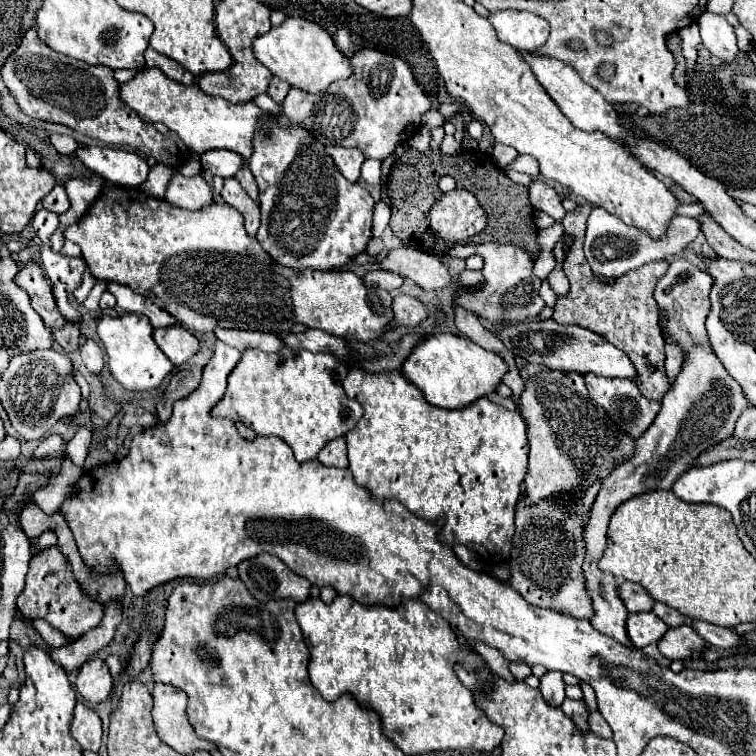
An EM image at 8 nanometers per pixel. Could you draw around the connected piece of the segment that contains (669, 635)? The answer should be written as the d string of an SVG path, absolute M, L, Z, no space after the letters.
M683 625L677 629L669 629L665 633L665 637L661 637L661 641L657 641L657 647L659 647L661 655L665 655L667 659L683 661L689 657L699 657L705 651L707 643L699 635L693 635L691 627Z

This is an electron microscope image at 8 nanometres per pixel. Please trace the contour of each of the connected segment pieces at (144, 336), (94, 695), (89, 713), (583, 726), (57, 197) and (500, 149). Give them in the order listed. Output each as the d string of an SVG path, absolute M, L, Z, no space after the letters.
M123 313L117 317L103 317L97 325L99 339L107 351L109 357L109 371L111 375L131 391L145 391L145 389L155 389L161 385L167 373L171 373L173 363L165 359L165 355L159 351L157 343L153 341L153 327L145 315L137 313Z
M93 657L85 665L81 665L75 681L75 689L85 703L95 705L105 701L113 689L113 679L109 675L109 669L105 667L105 661Z
M77 703L71 719L71 737L87 751L99 751L101 747L101 719L85 703Z
M565 699L561 709L577 723L577 727L581 731L587 731L587 705L583 701L573 701L573 699Z
M57 185L45 199L43 199L43 207L49 209L49 211L55 211L55 213L65 213L71 205L69 205L69 197L65 193L65 187L63 185Z
M497 143L495 149L493 149L493 159L501 165L501 167L507 167L511 161L515 161L519 157L519 153L513 149L513 147L507 147L507 145L501 145Z

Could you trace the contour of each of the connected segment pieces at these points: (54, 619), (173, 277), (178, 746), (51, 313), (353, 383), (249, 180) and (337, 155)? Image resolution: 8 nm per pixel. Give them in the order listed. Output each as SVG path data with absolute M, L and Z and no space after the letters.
M57 547L33 555L27 573L27 585L23 595L19 595L17 599L17 607L25 617L45 619L53 629L63 633L67 639L79 639L85 631L97 627L103 615L101 603L93 603L93 599L85 599L85 595L77 591L73 575L69 575L69 563L65 563L65 555L61 555Z
M111 187L107 189L103 195L99 195L93 205L85 211L85 215L69 225L65 231L63 231L65 239L77 243L81 247L81 255L87 263L87 267L91 269L93 277L99 279L99 281L115 281L115 283L121 283L121 285L129 285L135 293L151 299L155 305L159 305L161 309L169 311L173 317L179 319L179 323L185 327L185 329L191 329L191 331L199 331L199 333L213 333L213 329L217 327L233 327L233 329L255 329L255 331L265 331L265 333L287 333L295 323L303 323L307 327L313 327L313 329L321 329L321 331L329 331L331 335L341 335L349 341L375 341L379 339L389 323L393 321L393 309L391 309L391 295L385 293L385 289L379 289L379 287L365 287L365 283L361 283L361 277L357 277L355 273L351 271L295 271L295 269L287 269L283 265L279 265L277 261L273 261L269 257L269 253L265 253L259 245L259 241L255 237L249 237L243 229L243 217L239 215L239 211L235 211L231 205L227 203L215 203L211 201L207 207L199 209L199 211L187 211L187 209L181 209L181 207L173 207L169 205L165 199L155 199L151 195L147 195L145 191L141 189L133 189L133 187Z
M157 683L151 695L153 695L153 725L163 743L167 743L179 753L215 749L213 743L209 743L207 739L199 739L193 727L189 727L189 721L185 719L187 695L183 691Z
M35 263L23 265L17 275L17 285L27 291L27 295L31 297L33 309L41 315L45 327L61 329L65 325L65 319L55 305L51 283L47 283L43 269L39 265L35 265Z
M357 365L349 367L343 379L347 397L355 397L363 407L363 417L345 435L349 469L355 481L371 491L375 499L397 499L413 515L425 521L437 521L443 515L443 531L439 539L453 547L465 545L481 559L501 563L509 559L515 535L515 507L527 473L527 433L517 411L507 411L491 403L487 397L471 403L465 409L439 409L425 401L421 391L401 373L367 373Z
M247 161L243 163L241 171L237 171L235 179L237 179L237 181L241 183L241 187L243 187L243 189L249 193L249 197L257 201L257 195L259 195L259 191L257 191L257 183L255 183L255 179L253 179L251 171L249 171L249 163L247 163Z
M327 147L327 153L333 157L337 169L341 175L349 181L359 181L361 165L365 157L357 149L347 149L347 147Z

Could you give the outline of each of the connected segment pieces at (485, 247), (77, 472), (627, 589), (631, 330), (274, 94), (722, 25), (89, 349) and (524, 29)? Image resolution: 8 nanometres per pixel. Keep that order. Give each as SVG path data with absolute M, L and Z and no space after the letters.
M467 243L456 244L454 247L444 252L449 256L458 256L466 259L466 256L481 255L485 257L485 267L481 273L485 275L485 285L477 291L463 291L457 295L455 303L469 309L477 317L485 317L493 323L503 323L503 321L527 321L535 319L539 311L545 307L545 301L539 297L539 287L541 279L533 275L533 257L529 251L525 251L519 245L513 243Z
M65 455L61 471L53 477L53 481L49 481L45 487L41 487L33 493L33 501L47 515L53 515L61 507L65 497L73 491L73 485L79 481L81 475L83 475L83 469L73 465L73 461Z
M623 581L619 583L619 597L621 601L625 603L627 611L629 613L639 613L639 611L651 611L653 607L653 599L649 597L649 593L639 585L639 583L633 583L633 581Z
M589 203L577 205L575 211L569 211L563 217L563 227L569 237L573 237L573 243L565 255L563 271L571 283L571 289L567 297L559 297L553 321L559 325L579 325L587 327L589 331L595 331L603 339L609 339L611 345L619 347L627 357L631 359L635 371L637 371L637 387L639 391L653 401L661 401L663 395L669 389L669 381L665 375L665 349L663 349L663 335L659 327L659 311L657 301L653 297L655 283L665 275L669 263L667 261L653 261L643 265L637 271L627 273L625 277L615 279L613 283L603 283L589 267L583 255L583 241L585 241L585 227L587 217L593 211Z
M275 77L275 79L271 81L271 85L269 85L269 91L267 91L267 95L269 95L271 99L275 99L277 103L283 103L285 95L289 93L289 89L291 89L291 85L289 85L289 83L285 83L283 79Z
M705 11L697 19L697 25L701 29L701 43L711 51L711 55L719 57L723 63L733 63L737 55L737 39L725 17Z
M85 339L85 343L81 345L81 357L83 357L83 363L85 367L91 371L91 373L99 373L105 365L105 355L103 355L103 349L93 341L93 339Z
M497 11L489 15L497 39L515 49L533 51L549 37L549 23L543 17L527 11Z

